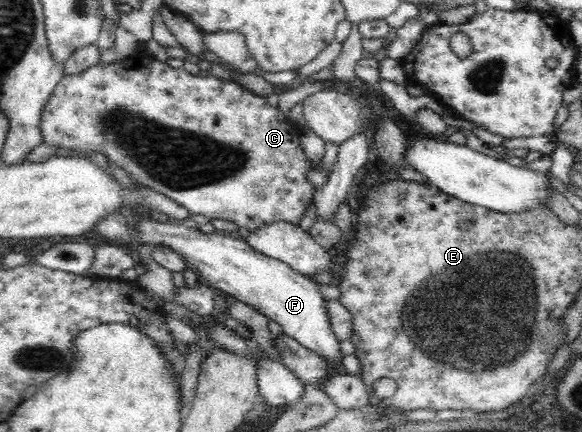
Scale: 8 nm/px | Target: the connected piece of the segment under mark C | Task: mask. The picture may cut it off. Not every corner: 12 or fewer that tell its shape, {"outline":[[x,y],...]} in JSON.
{"outline":[[146,52],[63,75],[42,136],[190,213],[298,224],[301,128]]}

